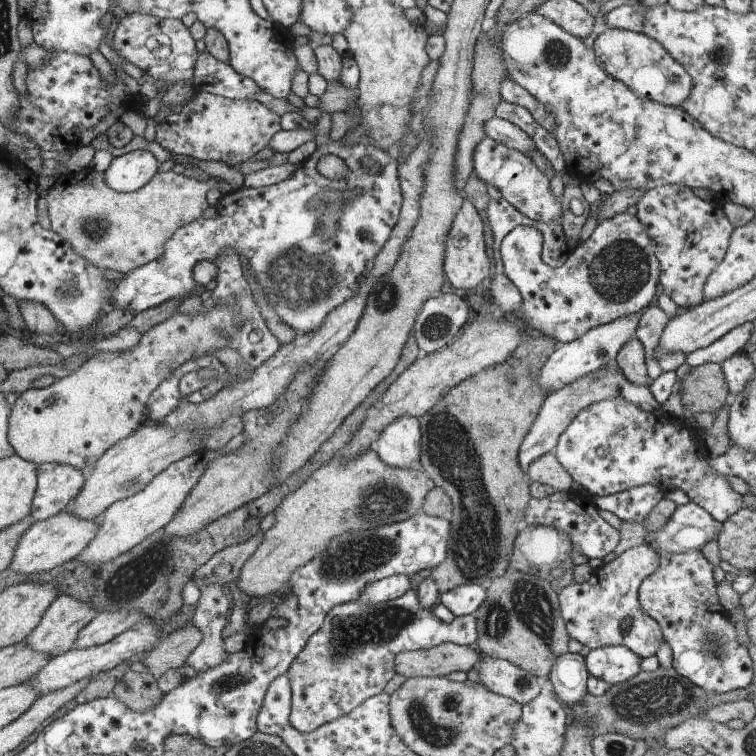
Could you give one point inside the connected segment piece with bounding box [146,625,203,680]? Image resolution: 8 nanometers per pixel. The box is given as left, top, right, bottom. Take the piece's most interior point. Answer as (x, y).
(172, 652)

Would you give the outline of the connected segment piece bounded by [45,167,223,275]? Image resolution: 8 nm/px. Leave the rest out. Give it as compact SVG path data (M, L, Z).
M88 167L80 172L65 172L52 188L48 190L45 199L48 203L48 216L52 223L52 231L63 236L79 255L86 258L102 270L115 270L126 275L132 270L148 265L163 257L167 243L174 237L176 230L190 222L198 220L202 212L209 207L206 194L210 188L219 188L219 178L207 177L203 181L182 176L173 171L156 174L143 189L130 193L120 193L107 186L106 175Z

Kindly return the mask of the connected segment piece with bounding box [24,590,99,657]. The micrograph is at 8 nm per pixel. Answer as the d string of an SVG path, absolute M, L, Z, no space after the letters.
M66 590L60 592L59 597L43 615L42 621L32 630L32 633L24 641L26 646L35 652L51 657L62 655L74 648L76 638L82 628L85 628L98 614L98 608L94 608L90 602L76 599L68 595Z

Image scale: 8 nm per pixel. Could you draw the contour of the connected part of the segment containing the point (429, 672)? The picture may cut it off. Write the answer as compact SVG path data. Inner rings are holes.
M452 642L435 648L405 651L396 658L396 673L405 679L413 677L448 677L457 671L468 673L482 657L475 646Z

